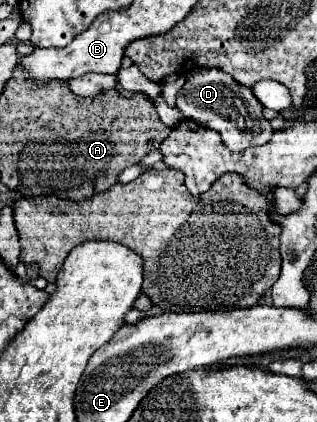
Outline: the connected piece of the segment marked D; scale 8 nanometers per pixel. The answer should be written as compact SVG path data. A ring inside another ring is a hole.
M199 68L187 76L183 88L177 94L177 108L185 118L221 132L223 144L233 152L241 152L247 146L265 144L273 134L269 120L263 116L263 104L253 94L253 88L239 86L239 82L235 82L227 72L219 68Z

